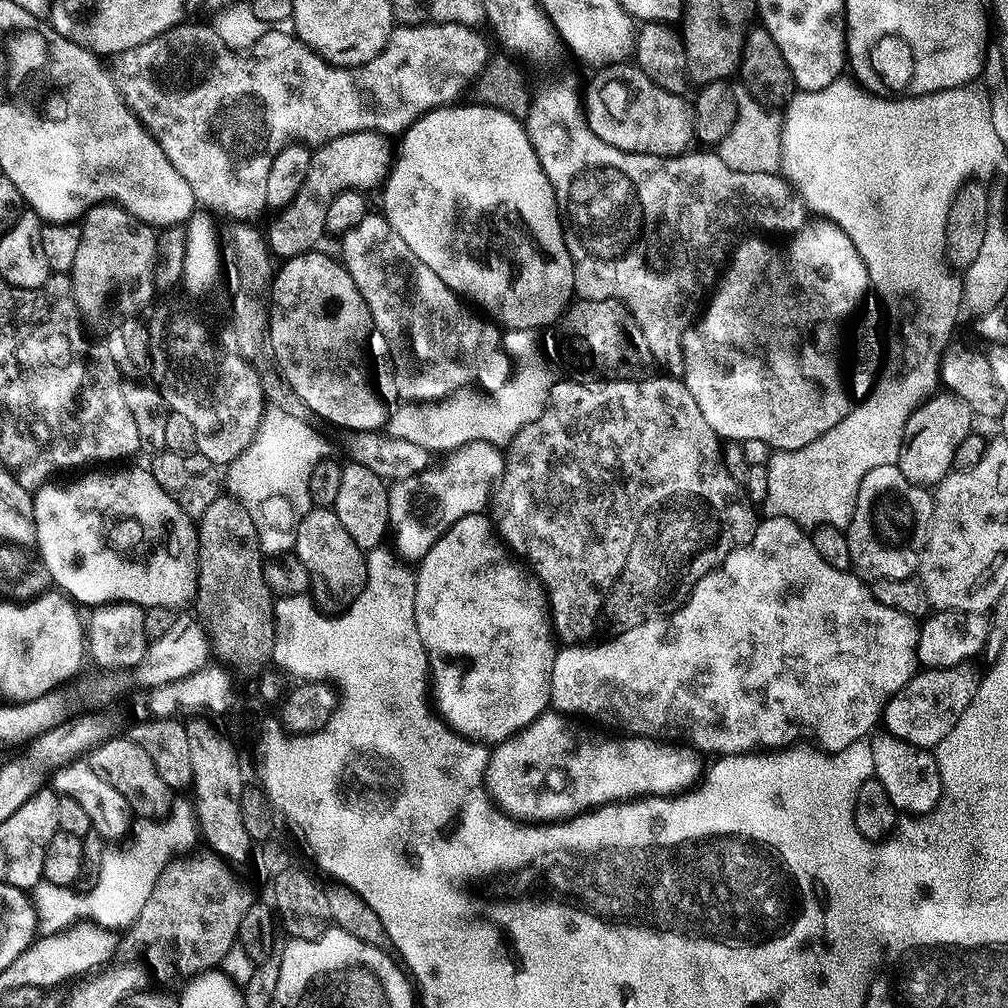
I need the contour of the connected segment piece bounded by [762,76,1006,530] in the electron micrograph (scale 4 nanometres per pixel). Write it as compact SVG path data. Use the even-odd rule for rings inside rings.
M841 76L838 79L835 79L829 86L823 87L822 90L814 90L814 91L806 91L804 89L799 89L792 93L791 99L788 100L787 104L785 105L784 111L782 114L782 121L781 121L781 128L780 128L780 174L783 178L787 181L789 185L793 188L793 191L800 197L800 200L804 202L805 207L808 207L812 210L817 210L820 216L823 219L830 219L835 224L839 226L840 229L843 230L844 233L847 234L854 242L854 246L862 254L862 259L866 262L866 270L868 271L868 277L872 280L876 280L876 284L880 287L880 292L884 293L884 296L887 297L887 315L886 320L892 323L892 337L887 337L886 340L886 355L883 357L882 360L882 367L881 370L884 373L884 380L879 378L880 388L876 388L876 392L872 392L869 394L872 400L869 400L867 396L864 397L864 400L860 403L857 403L854 408L848 411L846 414L846 418L842 418L842 422L838 422L838 426L830 426L830 430L826 430L826 434L822 434L822 438L814 438L814 442L810 442L812 448L808 448L806 446L802 446L804 452L799 452L799 450L786 450L788 456L780 456L778 455L777 451L773 451L772 456L768 459L768 477L770 478L770 490L766 494L766 498L764 499L762 508L768 516L777 516L780 512L788 512L786 518L789 520L790 517L796 516L794 522L799 524L801 528L805 530L811 530L816 527L818 524L829 524L830 526L834 526L835 528L843 528L847 529L848 523L850 522L850 518L848 517L848 512L854 514L854 506L855 504L852 503L852 496L858 498L858 488L856 487L856 480L860 479L860 476L866 478L866 474L870 474L870 470L874 470L872 464L877 464L877 466L890 466L891 464L888 463L888 460L892 461L892 456L895 456L899 460L900 458L900 447L902 446L902 438L904 437L904 431L906 430L906 421L904 420L904 416L910 418L908 412L914 414L914 410L918 410L927 403L928 400L931 400L933 396L937 395L938 392L938 385L940 384L940 358L943 356L944 351L948 349L948 345L953 343L954 336L952 336L952 327L955 326L956 322L961 319L959 314L959 302L962 300L962 290L963 286L961 284L961 277L957 275L955 271L949 266L949 263L944 259L944 242L946 240L946 234L948 233L948 216L952 212L952 205L956 203L957 199L952 192L956 193L956 195L960 196L961 192L956 188L956 184L959 184L962 188L964 185L960 183L962 180L966 185L969 183L967 180L964 179L964 176L968 177L971 181L972 177L968 174L971 172L974 175L976 172L984 172L984 168L987 168L989 171L992 172L991 168L988 167L988 164L994 168L994 170L999 169L1001 167L1001 163L1006 157L1006 151L1002 146L1001 139L998 138L997 132L993 129L993 123L990 122L990 98L988 97L988 92L984 88L983 83L980 82L973 82L971 84L964 84L962 85L964 92L949 92L947 88L942 88L938 90L940 96L933 96L931 92L921 92L920 94L924 97L924 100L917 100L914 94L904 94L901 96L878 96L872 92L868 92L866 89L862 88L860 85L856 84L854 81L847 78L847 76Z

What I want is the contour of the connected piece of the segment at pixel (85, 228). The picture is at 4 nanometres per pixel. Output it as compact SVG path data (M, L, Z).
M98 204L84 213L80 224L78 254L74 258L70 275L76 305L81 317L89 325L112 326L125 318L135 317L139 308L147 306L148 299L154 293L152 267L156 264L156 238L157 233L152 225L136 220L124 208L117 208L115 204Z

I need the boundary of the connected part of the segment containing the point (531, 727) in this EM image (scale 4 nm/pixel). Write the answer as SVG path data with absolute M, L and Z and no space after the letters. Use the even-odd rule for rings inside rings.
M556 710L541 712L521 732L509 740L501 740L491 749L483 773L483 787L491 803L505 817L528 826L550 825L574 816L583 816L604 804L618 804L637 798L674 797L689 791L701 779L701 753L680 742L668 743L646 736L632 736L619 740L616 736L603 736L588 728L576 729L567 715Z

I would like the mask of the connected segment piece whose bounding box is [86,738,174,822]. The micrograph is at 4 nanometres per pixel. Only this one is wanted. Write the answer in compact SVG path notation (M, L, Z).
M127 738L108 739L87 754L86 759L98 778L114 786L114 790L126 798L129 809L139 819L156 822L168 815L174 803L173 797L168 797L171 796L170 789L166 782L162 782L162 778L158 778L158 770L154 770L154 762L150 762L150 757L146 750L142 750L142 746Z

